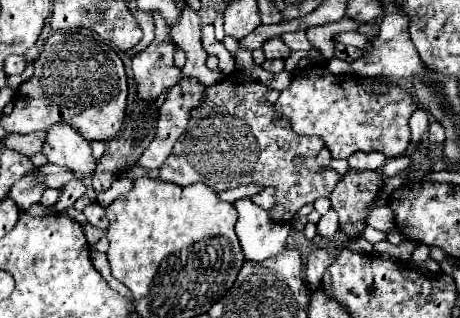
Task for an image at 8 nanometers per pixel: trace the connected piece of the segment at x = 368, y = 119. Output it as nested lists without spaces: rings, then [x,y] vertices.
[[[326,61],[310,63],[306,69],[292,71],[292,81],[276,101],[276,111],[288,119],[300,135],[318,135],[332,153],[332,159],[348,159],[356,151],[380,151],[388,159],[404,155],[410,145],[410,115],[418,109],[416,101],[398,83],[386,77],[374,79],[374,85],[386,85],[386,93],[374,93],[360,79],[328,73]]]

